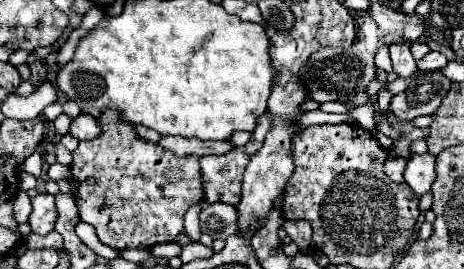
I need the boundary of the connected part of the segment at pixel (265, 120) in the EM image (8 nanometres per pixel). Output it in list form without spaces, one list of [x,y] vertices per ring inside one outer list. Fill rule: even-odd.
[[[266,113],[262,119],[258,119],[258,127],[252,131],[252,139],[244,147],[236,147],[220,157],[212,155],[200,159],[208,203],[222,201],[234,207],[240,203],[244,169],[252,155],[262,147],[270,125],[272,117]]]

